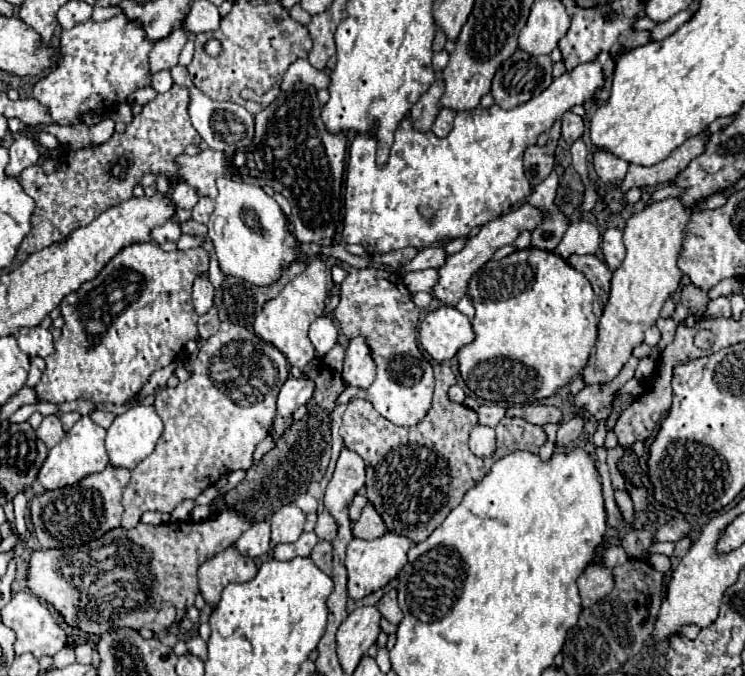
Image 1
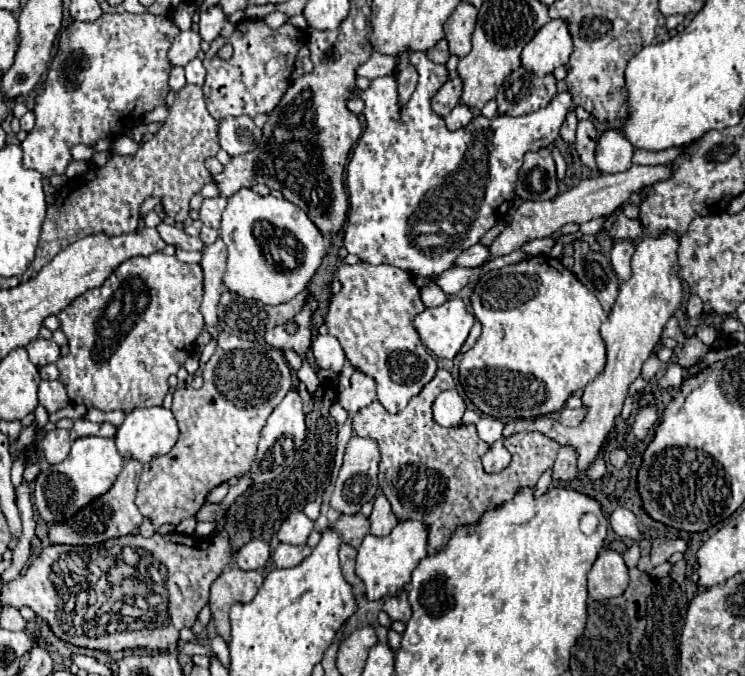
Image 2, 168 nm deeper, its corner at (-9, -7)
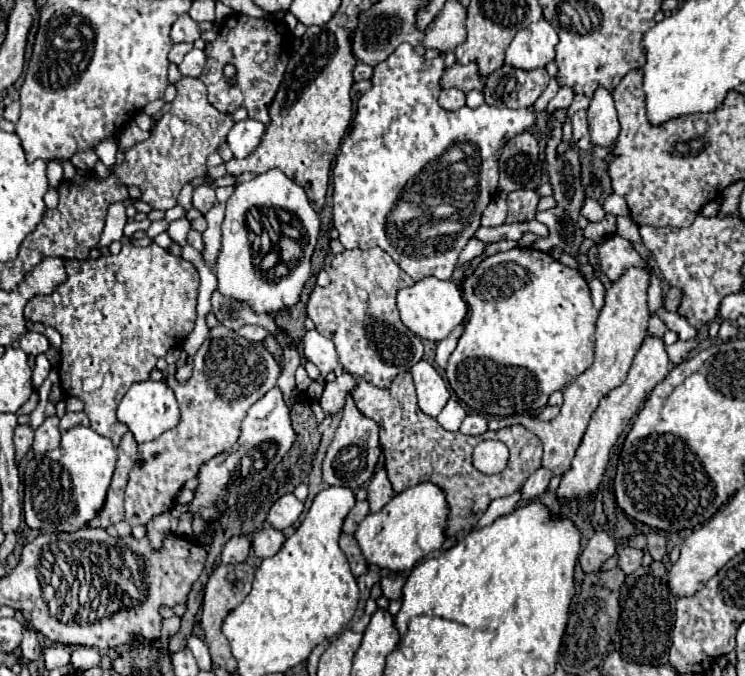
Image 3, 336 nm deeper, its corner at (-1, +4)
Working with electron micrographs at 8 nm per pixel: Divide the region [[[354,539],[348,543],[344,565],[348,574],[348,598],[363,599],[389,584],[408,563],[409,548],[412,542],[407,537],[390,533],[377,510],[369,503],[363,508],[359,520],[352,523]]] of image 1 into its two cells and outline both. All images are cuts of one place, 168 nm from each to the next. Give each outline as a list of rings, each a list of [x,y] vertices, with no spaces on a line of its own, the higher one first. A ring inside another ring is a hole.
[[[371,503],[363,508],[359,520],[352,523],[352,532],[354,538],[366,541],[383,537],[384,533],[388,533],[381,515],[371,506]]]
[[[384,533],[383,537],[366,541],[365,539],[354,538],[348,543],[344,565],[348,574],[347,593],[348,598],[363,599],[389,584],[393,578],[402,571],[408,563],[409,548],[412,542],[407,537],[396,533]]]

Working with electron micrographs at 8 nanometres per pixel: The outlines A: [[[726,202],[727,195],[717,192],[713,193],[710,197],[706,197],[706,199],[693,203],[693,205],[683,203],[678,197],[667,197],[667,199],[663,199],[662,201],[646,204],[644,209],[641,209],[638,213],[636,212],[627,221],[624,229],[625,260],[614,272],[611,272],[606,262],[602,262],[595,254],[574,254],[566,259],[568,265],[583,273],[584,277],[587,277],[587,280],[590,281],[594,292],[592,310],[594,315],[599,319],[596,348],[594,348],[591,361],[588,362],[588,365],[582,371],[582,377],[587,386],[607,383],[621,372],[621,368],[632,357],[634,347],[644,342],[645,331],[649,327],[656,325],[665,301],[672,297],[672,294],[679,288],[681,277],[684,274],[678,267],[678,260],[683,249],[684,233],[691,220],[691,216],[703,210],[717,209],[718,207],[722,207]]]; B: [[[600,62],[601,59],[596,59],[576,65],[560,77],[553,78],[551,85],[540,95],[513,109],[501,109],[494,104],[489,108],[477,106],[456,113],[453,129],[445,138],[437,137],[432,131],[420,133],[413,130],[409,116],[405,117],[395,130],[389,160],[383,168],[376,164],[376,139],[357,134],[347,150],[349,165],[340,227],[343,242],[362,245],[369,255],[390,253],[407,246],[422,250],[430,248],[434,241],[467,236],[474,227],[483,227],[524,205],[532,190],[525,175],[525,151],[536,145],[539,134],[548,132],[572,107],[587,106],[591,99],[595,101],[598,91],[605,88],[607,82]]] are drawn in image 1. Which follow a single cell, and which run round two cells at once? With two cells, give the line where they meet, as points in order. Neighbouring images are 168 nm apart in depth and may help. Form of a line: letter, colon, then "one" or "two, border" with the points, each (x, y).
A: two, border (612, 272), (608, 298), (600, 318)
B: one

